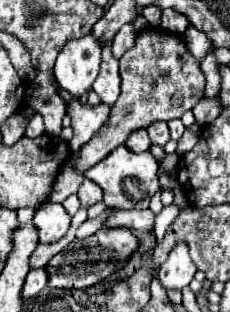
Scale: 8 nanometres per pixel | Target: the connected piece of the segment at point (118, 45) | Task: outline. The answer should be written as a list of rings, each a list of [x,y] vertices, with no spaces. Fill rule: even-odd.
[[[126,24],[122,26],[122,30],[114,36],[114,44],[112,44],[112,54],[116,58],[120,58],[124,54],[124,50],[130,50],[134,46],[134,36],[136,36],[136,30],[132,24]]]

